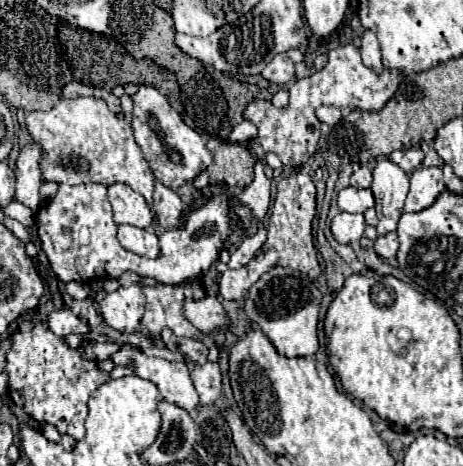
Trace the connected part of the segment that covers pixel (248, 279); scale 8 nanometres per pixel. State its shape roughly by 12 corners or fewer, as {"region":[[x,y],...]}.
{"region":[[273,253],[255,257],[253,265],[225,271],[219,281],[223,299],[243,293],[269,271]]}

